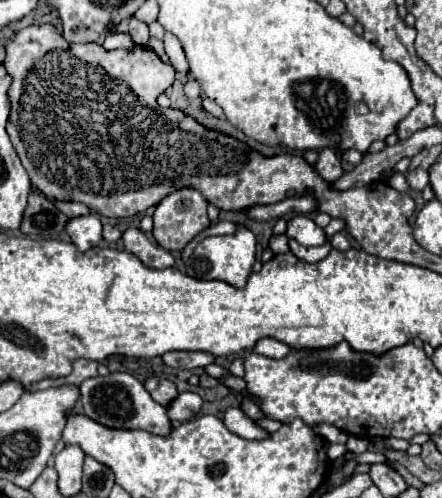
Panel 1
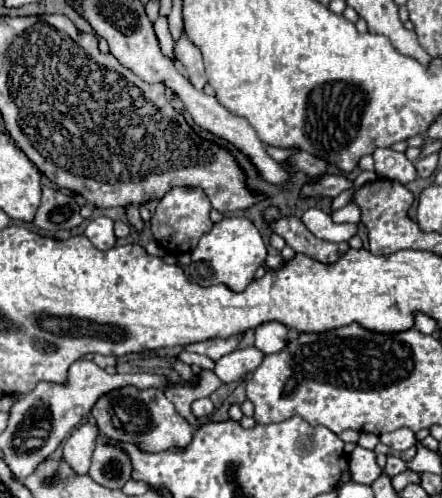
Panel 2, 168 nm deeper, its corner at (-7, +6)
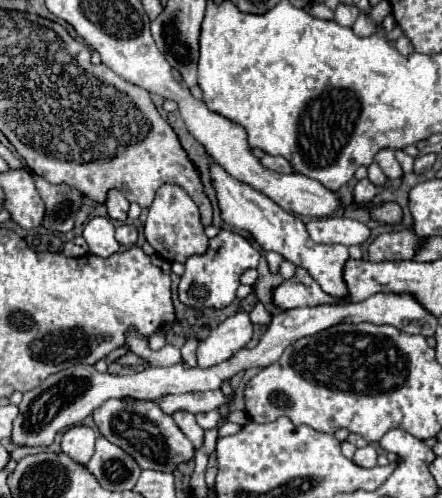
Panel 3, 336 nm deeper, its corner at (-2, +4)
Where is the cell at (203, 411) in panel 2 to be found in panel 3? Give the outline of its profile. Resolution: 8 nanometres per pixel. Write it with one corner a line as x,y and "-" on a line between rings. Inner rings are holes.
209,411
209,413
197,413
197,423
207,431
207,429
219,429
225,423
225,417
219,415
219,411

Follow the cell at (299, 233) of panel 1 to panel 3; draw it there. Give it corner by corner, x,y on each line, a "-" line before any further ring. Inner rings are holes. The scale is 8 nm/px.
323,217
311,219
307,231
315,243
341,243
341,245
363,245
371,237
371,229
355,219
347,217

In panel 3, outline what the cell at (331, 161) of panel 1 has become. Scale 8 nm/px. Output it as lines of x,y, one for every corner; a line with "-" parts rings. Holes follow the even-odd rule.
265,155
259,159
259,163
271,171
277,171
277,173
291,173
293,167
291,163
287,163
287,159
283,157
271,157
271,155

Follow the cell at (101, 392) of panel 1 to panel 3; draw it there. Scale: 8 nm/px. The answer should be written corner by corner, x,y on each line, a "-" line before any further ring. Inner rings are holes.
109,399
99,409
95,409
93,419
101,435
107,437
111,443
119,445
123,451
127,451
139,463
141,469
173,473
181,463
187,463
195,453
193,443
183,435
173,417
165,415
151,401
141,403
141,401

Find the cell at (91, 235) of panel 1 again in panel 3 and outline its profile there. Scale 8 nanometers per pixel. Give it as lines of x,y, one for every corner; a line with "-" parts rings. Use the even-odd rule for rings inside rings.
93,217
83,229
83,239
89,245
91,255
111,257
121,249
121,245
115,239
115,225
107,217

